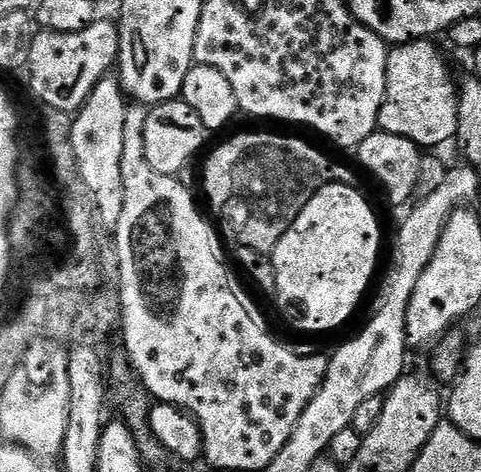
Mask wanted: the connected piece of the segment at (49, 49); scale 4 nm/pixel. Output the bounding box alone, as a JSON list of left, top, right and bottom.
[28,21,118,112]

